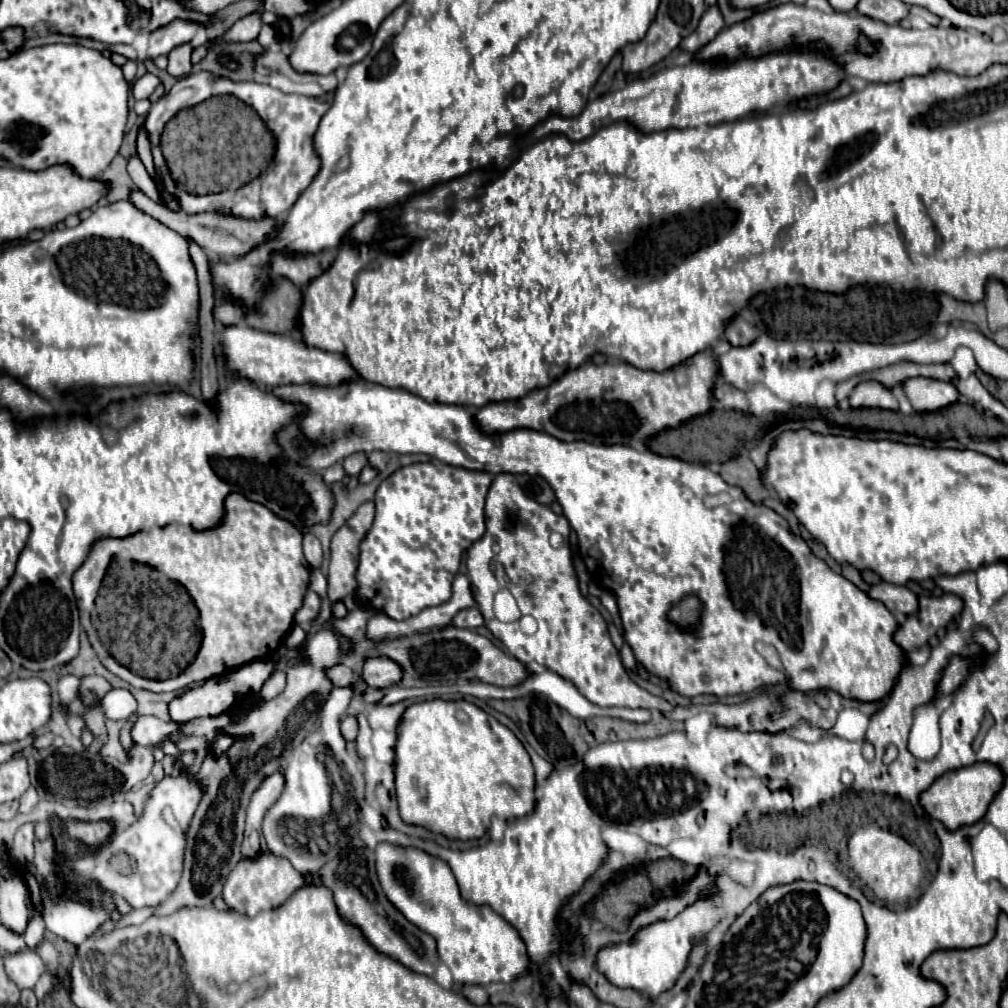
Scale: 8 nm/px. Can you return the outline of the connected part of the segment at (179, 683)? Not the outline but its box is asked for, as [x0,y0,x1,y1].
[74,494,310,692]

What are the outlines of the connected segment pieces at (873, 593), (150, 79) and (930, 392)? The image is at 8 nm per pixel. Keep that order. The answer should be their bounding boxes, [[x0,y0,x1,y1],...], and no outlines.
[[868,582,918,616],[132,72,158,100],[904,378,958,412]]

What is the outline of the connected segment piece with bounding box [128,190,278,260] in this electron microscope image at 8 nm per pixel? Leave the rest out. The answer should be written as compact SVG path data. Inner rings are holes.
M130 190L130 204L134 204L140 212L156 218L158 222L162 222L164 226L176 230L180 236L194 240L206 254L210 260L234 260L238 256L244 256L248 250L252 250L254 246L258 246L260 242L264 242L266 238L274 236L274 228L276 228L276 220L274 218L262 218L262 220L242 220L242 218L234 218L234 216L222 216L222 214L184 214L182 210L170 210L166 206L158 206L156 202L152 202L146 194L142 194L140 190Z

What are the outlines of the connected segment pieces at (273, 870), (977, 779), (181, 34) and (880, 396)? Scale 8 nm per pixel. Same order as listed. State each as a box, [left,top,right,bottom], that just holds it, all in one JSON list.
[[222,852,304,916],[920,762,1004,830],[146,20,200,60],[850,382,898,410]]

